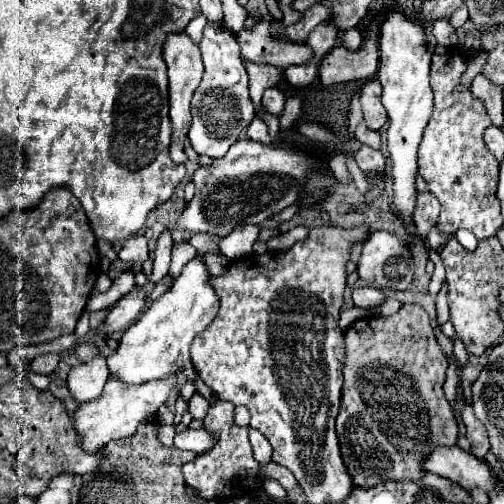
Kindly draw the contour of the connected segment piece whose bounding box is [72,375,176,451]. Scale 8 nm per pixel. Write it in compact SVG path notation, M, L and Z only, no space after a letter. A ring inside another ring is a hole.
M168 375L166 379L142 383L136 387L126 385L122 381L116 381L116 379L108 379L100 397L92 399L92 403L78 403L76 405L72 427L78 433L80 447L84 447L84 451L98 451L108 441L134 435L136 427L144 421L144 417L148 413L154 415L160 409L160 405L166 403L168 395L172 393L174 383L176 383L176 375Z

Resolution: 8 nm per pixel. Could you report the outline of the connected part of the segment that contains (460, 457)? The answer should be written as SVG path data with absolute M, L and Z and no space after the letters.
M438 447L424 459L424 471L460 483L464 489L472 485L482 487L486 493L494 487L494 475L488 463L462 451L460 447Z

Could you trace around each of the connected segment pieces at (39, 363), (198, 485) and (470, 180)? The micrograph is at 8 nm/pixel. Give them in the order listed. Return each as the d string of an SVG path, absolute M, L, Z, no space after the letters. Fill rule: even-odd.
M50 353L50 355L38 355L34 359L34 373L40 373L40 375L50 375L56 365L60 361L60 355L58 353Z
M218 401L216 405L212 405L206 419L204 419L204 427L208 431L218 433L220 441L216 443L214 449L198 455L194 461L190 461L182 467L186 483L190 487L198 489L202 497L210 497L210 499L240 497L240 495L246 495L246 493L254 491L266 477L274 477L284 489L292 489L292 487L298 485L294 475L288 473L288 469L278 467L272 461L266 467L258 467L258 463L256 463L256 459L252 457L252 451L250 451L248 427L238 427L234 423L234 403Z
M458 45L446 49L444 55L432 57L430 85L434 91L434 111L424 139L418 147L420 175L428 185L428 191L440 201L440 217L436 227L454 235L458 229L470 229L478 241L494 237L502 227L500 203L496 197L498 187L498 163L484 145L484 131L490 127L490 117L480 99L474 99L470 89L460 83L468 61Z

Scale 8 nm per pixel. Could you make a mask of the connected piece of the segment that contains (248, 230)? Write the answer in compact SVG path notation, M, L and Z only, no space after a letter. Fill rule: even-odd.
M240 225L240 227L236 227L228 237L224 237L218 243L220 255L224 255L226 259L232 259L232 261L250 255L258 233L260 233L258 225Z

